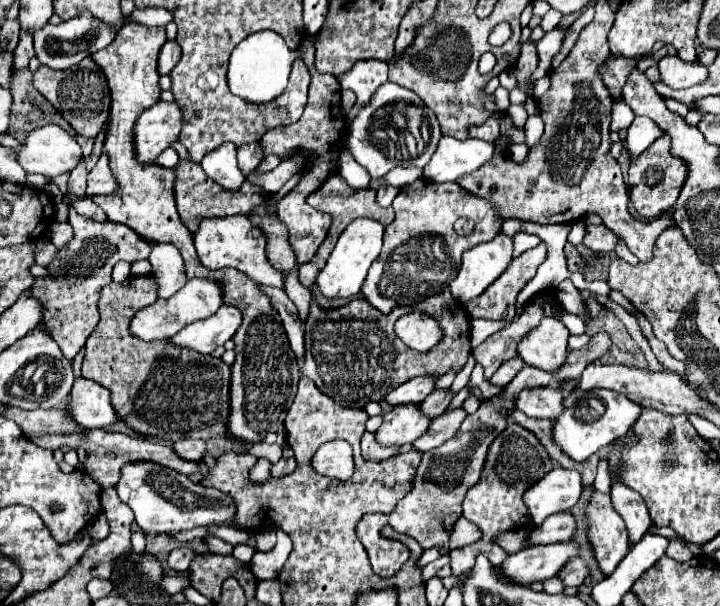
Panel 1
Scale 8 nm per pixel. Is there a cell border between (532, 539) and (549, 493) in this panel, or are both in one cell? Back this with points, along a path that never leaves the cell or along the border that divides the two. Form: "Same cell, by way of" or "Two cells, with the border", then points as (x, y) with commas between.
Two cells, with the border (536, 526), (542, 524), (542, 522), (544, 522), (544, 520), (546, 518), (549, 518), (551, 515), (569, 511)

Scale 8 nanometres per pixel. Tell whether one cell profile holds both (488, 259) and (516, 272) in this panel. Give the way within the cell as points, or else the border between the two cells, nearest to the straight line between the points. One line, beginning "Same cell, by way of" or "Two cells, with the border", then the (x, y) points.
Two cells, with the border (465, 305), (471, 299), (476, 299), (486, 288), (489, 288), (494, 283), (494, 280), (501, 277), (513, 258)

